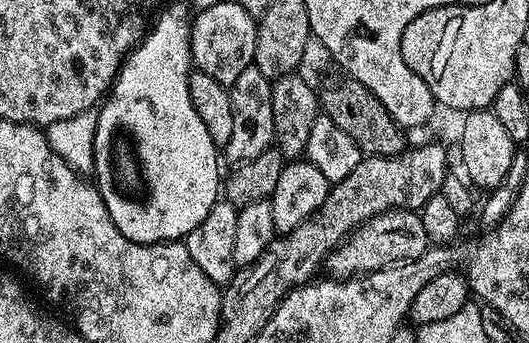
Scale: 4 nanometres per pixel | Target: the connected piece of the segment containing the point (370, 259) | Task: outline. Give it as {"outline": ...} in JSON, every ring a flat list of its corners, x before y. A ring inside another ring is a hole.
{"outline":[[387,211,354,228,328,255,326,271,328,267,327,274,332,277,363,277,371,271,422,257,422,253,428,250,429,246,428,234,426,229,422,229,422,221,417,212]]}

